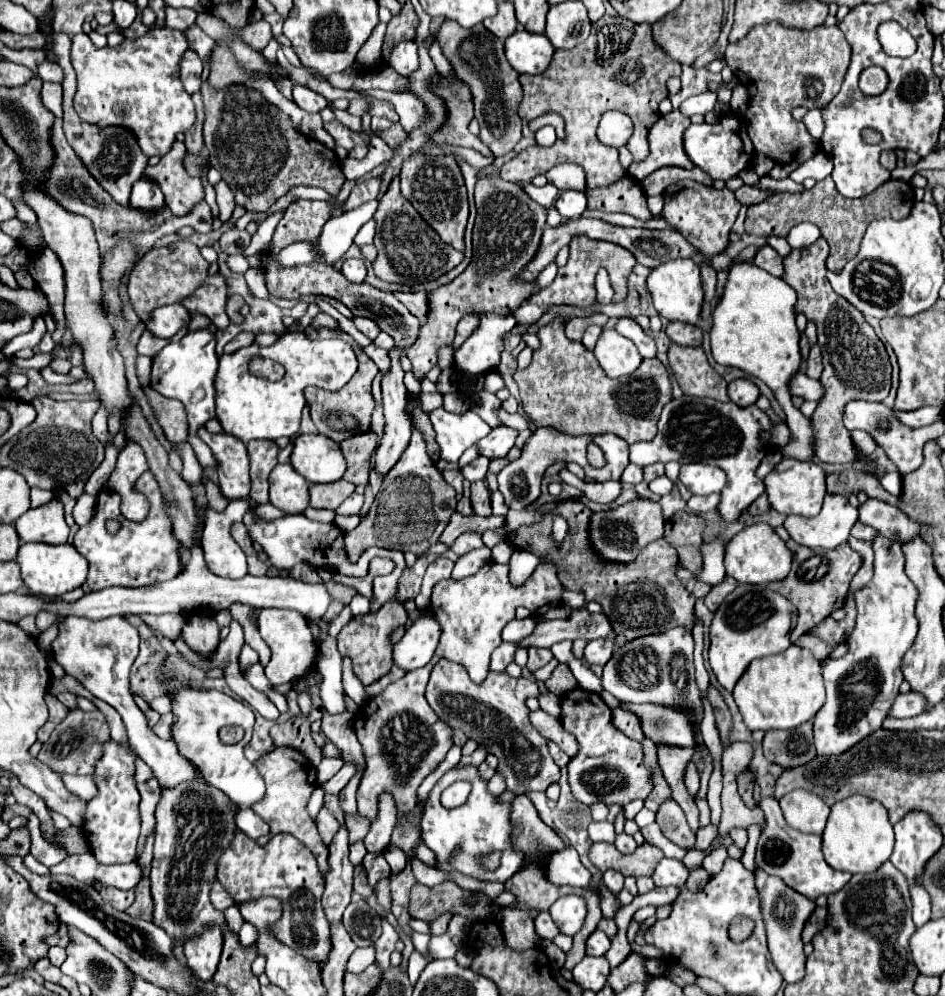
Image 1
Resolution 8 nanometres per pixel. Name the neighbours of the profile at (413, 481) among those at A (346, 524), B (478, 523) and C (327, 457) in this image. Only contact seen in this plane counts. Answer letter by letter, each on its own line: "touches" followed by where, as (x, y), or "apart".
A: touches (353, 528)
B: touches (446, 525)
C: apart

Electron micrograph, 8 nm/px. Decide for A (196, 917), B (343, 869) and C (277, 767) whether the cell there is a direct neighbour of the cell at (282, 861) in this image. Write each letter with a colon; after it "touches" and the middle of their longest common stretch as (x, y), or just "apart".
A: touches (216, 863)
B: touches (322, 904)
C: touches (300, 843)

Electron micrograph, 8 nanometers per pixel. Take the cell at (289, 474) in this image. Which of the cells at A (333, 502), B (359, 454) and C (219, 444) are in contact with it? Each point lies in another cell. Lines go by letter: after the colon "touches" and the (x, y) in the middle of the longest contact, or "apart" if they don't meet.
A: touches (309, 494)
B: apart
C: apart

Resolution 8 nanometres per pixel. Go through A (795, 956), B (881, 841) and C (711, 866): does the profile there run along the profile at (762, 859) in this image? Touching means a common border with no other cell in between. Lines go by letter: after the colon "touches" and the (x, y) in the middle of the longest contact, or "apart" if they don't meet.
A: touches (785, 883)
B: touches (826, 860)
C: apart

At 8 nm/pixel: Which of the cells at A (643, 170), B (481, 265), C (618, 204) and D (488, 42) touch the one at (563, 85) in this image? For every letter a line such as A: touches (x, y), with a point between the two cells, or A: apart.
A: touches (648, 141)
B: touches (505, 179)
C: touches (605, 185)
D: touches (521, 97)

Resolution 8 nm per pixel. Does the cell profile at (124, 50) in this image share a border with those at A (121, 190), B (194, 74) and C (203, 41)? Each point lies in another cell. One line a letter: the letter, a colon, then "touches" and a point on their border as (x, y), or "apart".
A: touches (94, 123)
B: touches (179, 74)
C: touches (186, 40)

